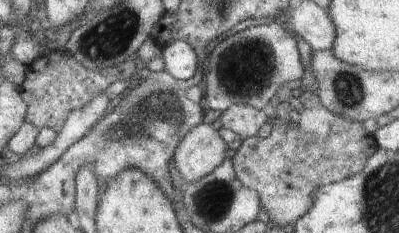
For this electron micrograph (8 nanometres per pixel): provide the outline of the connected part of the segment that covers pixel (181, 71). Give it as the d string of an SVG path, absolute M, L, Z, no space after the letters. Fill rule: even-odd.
M181 40L163 48L166 72L179 81L191 79L197 71L199 61L193 48Z

